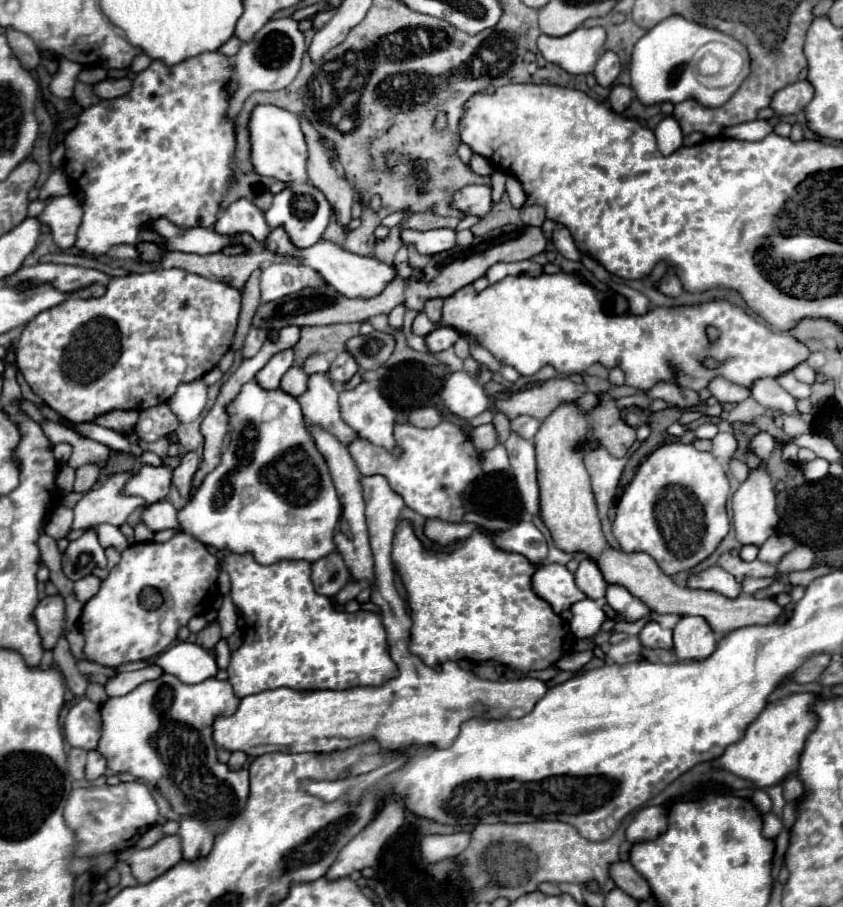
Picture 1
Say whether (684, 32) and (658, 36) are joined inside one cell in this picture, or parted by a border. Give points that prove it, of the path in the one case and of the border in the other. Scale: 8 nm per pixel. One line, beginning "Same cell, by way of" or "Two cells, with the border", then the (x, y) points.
Same cell, by way of (671, 35)

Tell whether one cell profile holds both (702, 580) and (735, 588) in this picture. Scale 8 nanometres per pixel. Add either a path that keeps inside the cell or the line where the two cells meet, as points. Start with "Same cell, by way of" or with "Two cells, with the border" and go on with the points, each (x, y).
Same cell, by way of (707, 581)

